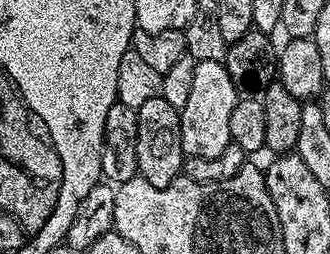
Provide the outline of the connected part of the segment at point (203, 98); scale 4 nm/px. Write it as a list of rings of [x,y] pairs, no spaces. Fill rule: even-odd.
[[[197,61],[193,71],[193,88],[189,90],[189,100],[185,107],[179,110],[181,119],[181,147],[187,157],[200,157],[201,159],[213,159],[229,147],[231,136],[229,135],[229,118],[233,112],[237,100],[237,90],[233,79],[229,79],[229,71],[222,61]]]

